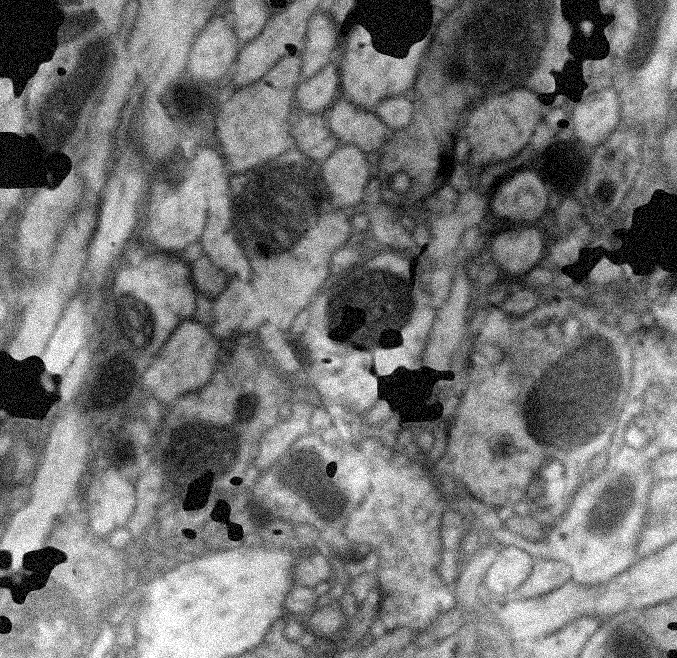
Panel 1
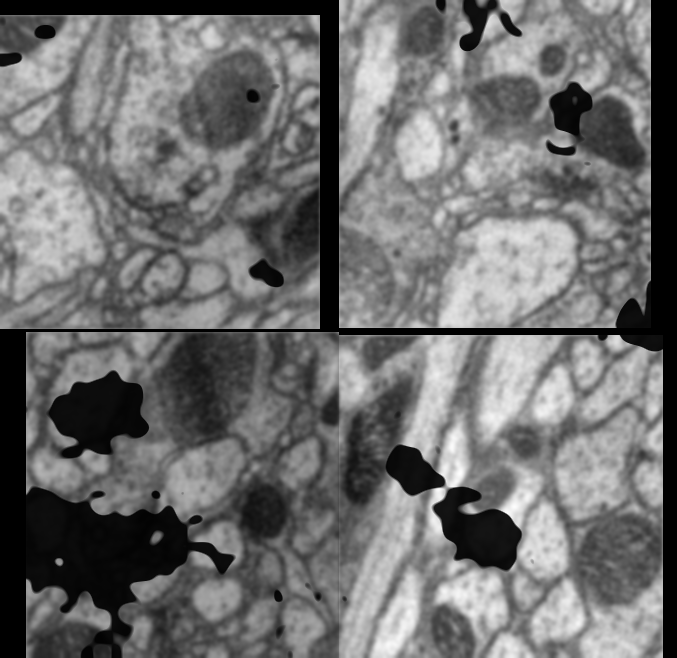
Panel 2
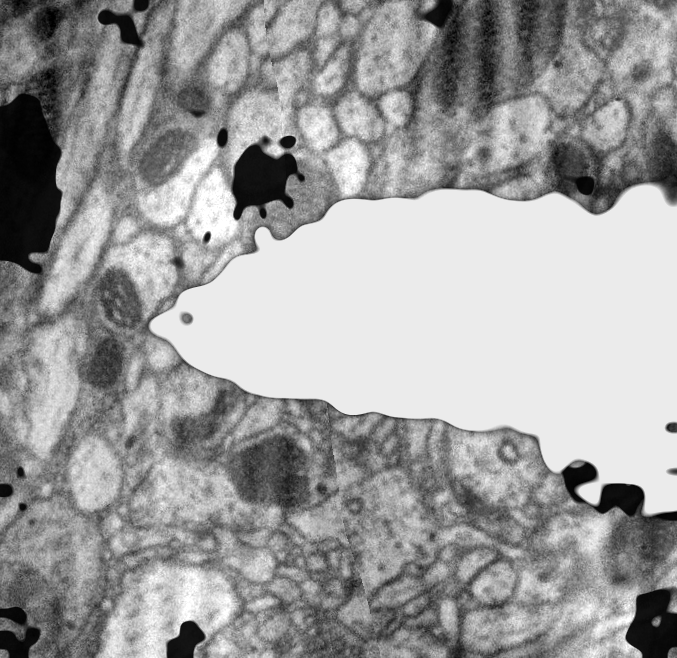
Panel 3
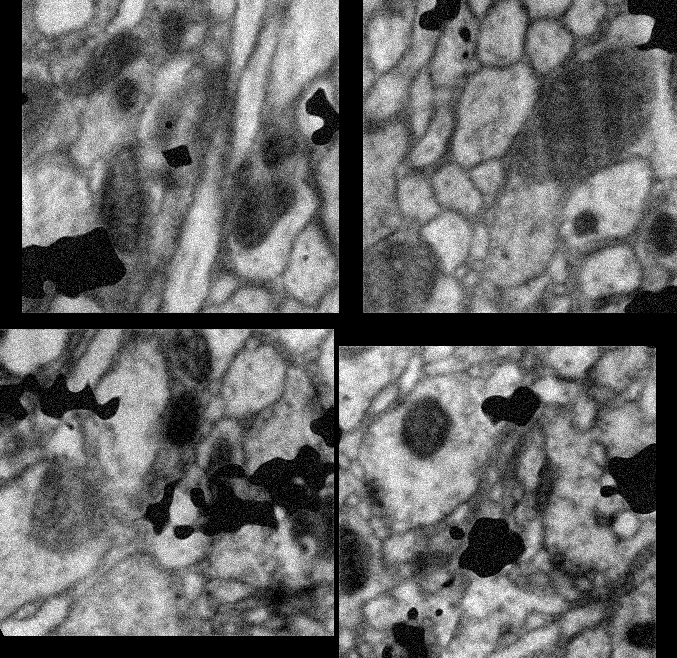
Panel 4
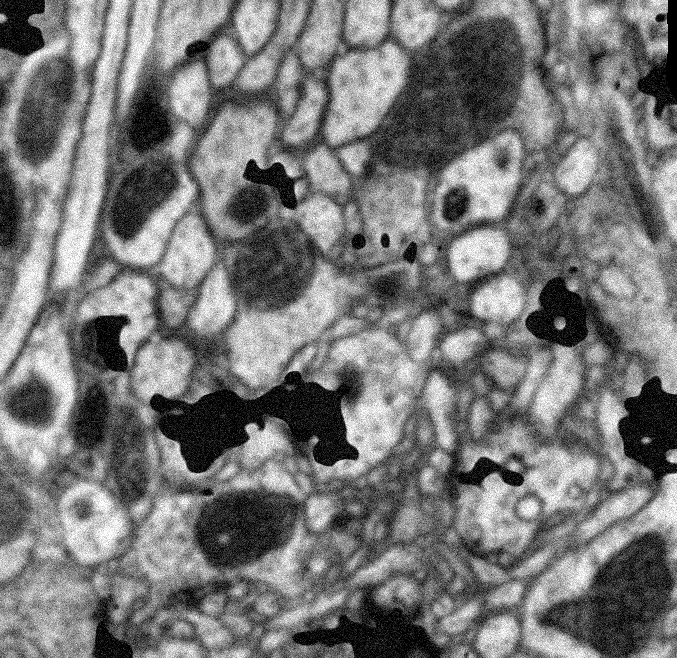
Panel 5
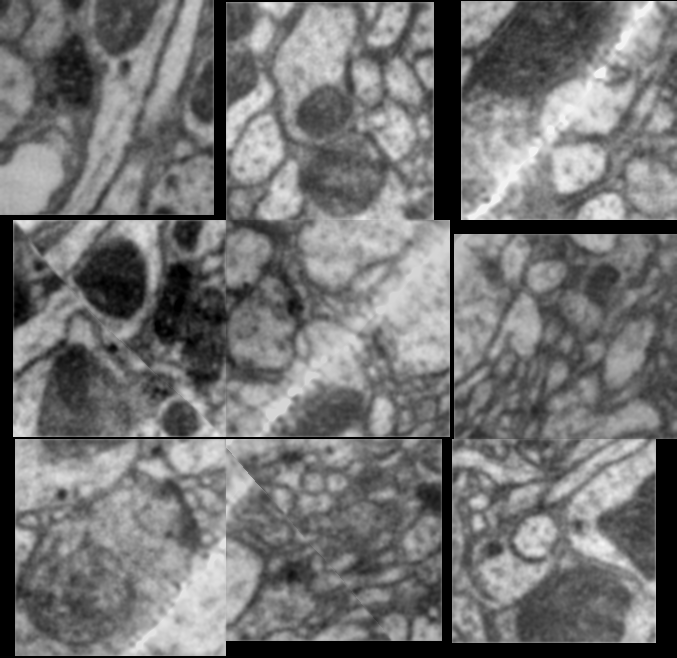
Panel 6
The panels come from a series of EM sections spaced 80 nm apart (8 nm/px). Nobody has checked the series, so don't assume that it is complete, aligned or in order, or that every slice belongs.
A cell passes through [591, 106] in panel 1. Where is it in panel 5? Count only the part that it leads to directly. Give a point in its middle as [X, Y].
[574, 175]

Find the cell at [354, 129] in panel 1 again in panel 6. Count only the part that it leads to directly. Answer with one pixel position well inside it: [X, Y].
[402, 84]

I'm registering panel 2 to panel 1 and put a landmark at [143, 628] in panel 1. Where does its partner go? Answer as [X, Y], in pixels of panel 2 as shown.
[444, 280]

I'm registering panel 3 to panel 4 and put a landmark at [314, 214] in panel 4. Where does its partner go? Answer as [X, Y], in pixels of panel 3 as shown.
[224, 157]

